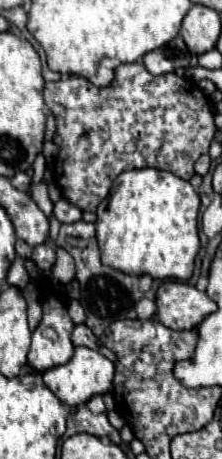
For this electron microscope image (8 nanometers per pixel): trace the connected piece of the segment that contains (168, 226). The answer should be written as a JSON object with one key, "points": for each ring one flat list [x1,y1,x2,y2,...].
{"points":[[132,169,120,173,96,211,102,263,128,275,188,281,200,249,198,209,200,197,194,187,170,171]]}

